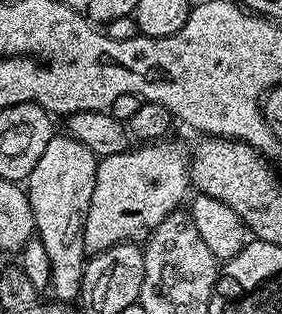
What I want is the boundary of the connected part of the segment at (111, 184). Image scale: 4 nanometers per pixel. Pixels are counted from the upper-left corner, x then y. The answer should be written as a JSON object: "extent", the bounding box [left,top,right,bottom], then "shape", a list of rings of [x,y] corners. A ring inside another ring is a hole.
{"extent":[85,139,189,255],"shape":[[[160,139],[154,143],[143,143],[117,155],[102,158],[95,166],[93,199],[89,203],[89,215],[85,219],[85,247],[94,255],[114,245],[139,243],[164,221],[188,196],[189,149],[179,141]]]}

